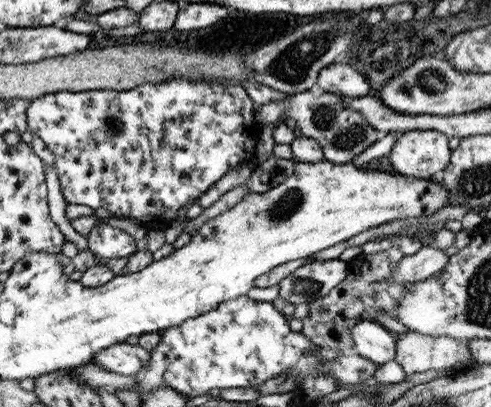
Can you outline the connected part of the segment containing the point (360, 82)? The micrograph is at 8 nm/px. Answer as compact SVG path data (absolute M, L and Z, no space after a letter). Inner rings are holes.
M344 62L323 66L317 73L314 84L322 92L339 94L349 98L365 96L369 90L369 85L363 80L363 77Z

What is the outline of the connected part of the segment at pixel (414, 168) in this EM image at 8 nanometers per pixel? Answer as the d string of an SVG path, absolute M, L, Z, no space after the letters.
M411 130L397 136L387 156L394 172L404 177L437 178L450 157L447 141L435 130Z

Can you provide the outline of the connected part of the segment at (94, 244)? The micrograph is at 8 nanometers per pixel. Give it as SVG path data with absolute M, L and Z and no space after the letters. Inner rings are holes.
M107 223L92 226L87 235L86 243L88 249L98 258L123 258L133 254L135 249L135 241L133 238L114 228Z

